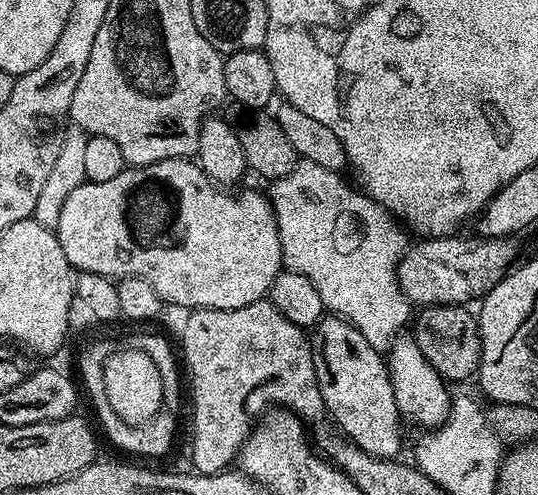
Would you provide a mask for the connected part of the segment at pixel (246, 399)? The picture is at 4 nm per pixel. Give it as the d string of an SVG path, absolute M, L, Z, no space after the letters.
M265 298L263 300L259 300L258 302L254 302L250 306L242 306L238 310L214 310L213 308L197 308L195 310L189 311L187 313L188 321L184 324L184 337L181 338L180 344L184 347L184 356L182 352L182 360L188 363L188 372L186 368L186 376L192 379L192 464L197 473L202 476L213 476L215 472L223 472L225 469L229 467L228 464L237 459L240 455L240 448L243 446L244 441L248 439L248 435L252 433L254 425L257 423L258 418L263 417L265 413L269 411L273 406L279 406L281 409L287 410L289 412L295 412L297 416L300 417L301 420L305 422L311 422L311 420L320 420L325 419L326 413L324 410L324 403L322 402L322 390L318 390L318 378L316 377L316 371L314 370L314 354L312 353L312 341L310 339L309 333L305 331L303 327L295 325L294 322L290 322L290 319L286 318L285 314L275 308L272 302Z

